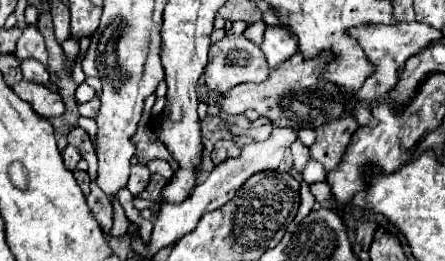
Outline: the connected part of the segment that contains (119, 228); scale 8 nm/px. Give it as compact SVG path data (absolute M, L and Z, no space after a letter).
M112 200L112 206L114 206L114 226L112 226L112 236L122 236L122 234L126 234L130 222L128 222L128 218L126 218L126 214L124 214L124 210L122 210L122 206L120 206L118 200Z

